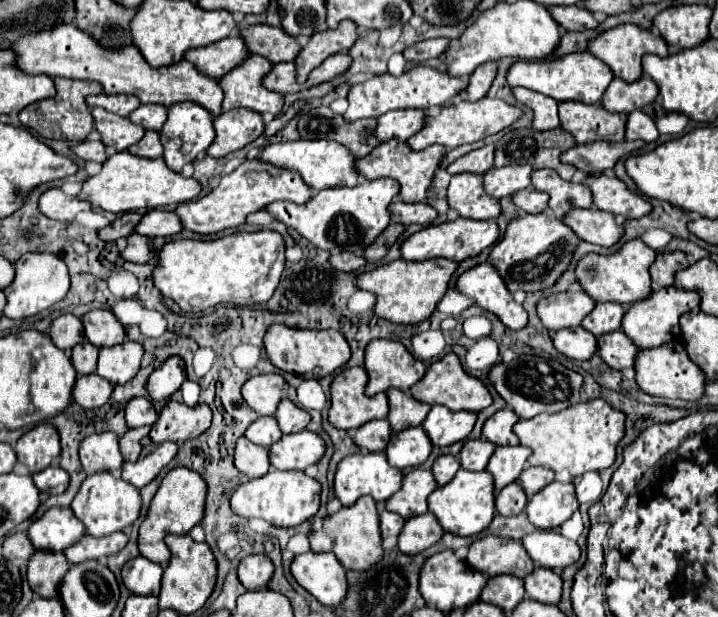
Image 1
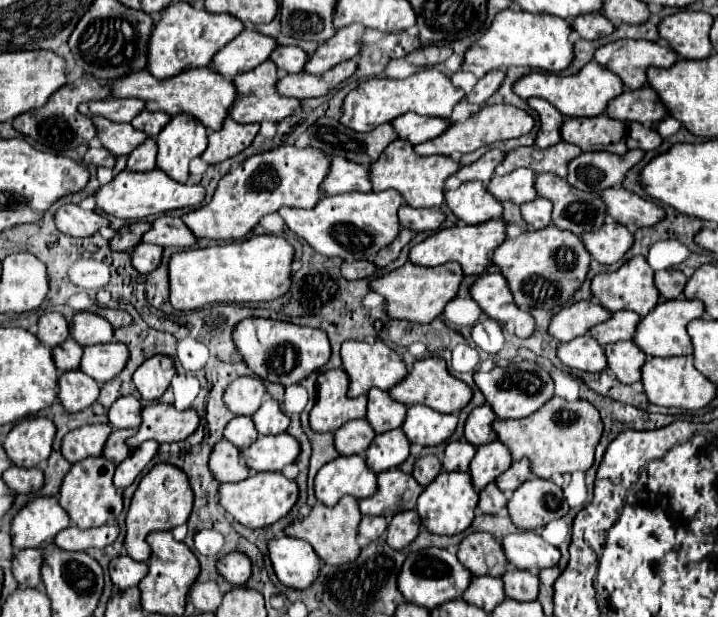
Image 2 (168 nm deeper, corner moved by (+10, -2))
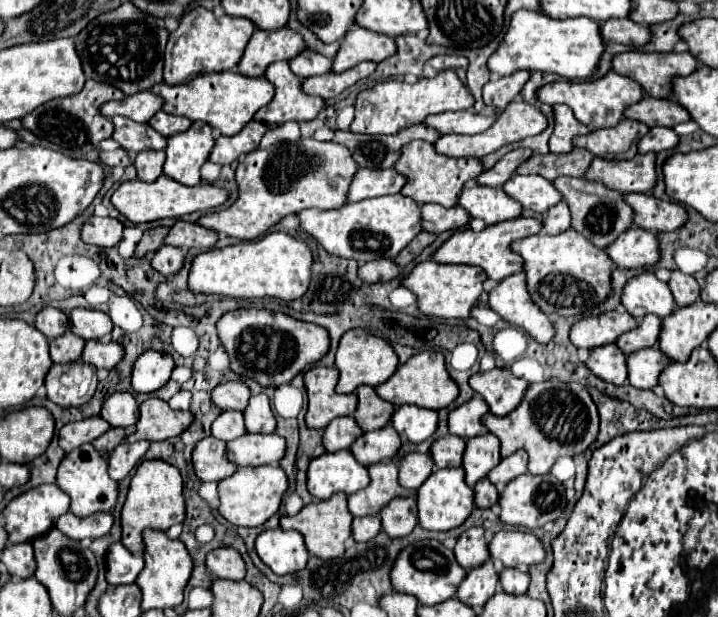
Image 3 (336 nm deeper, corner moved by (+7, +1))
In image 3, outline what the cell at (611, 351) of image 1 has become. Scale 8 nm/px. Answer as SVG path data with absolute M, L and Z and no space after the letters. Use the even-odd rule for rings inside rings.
M647 348L633 352L627 358L627 368L629 368L629 384L641 390L653 390L659 382L657 378L661 376L661 370L669 366L669 360L661 350L657 348Z

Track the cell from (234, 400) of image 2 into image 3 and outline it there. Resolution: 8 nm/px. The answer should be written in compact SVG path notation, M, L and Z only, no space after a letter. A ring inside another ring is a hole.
M225 382L215 386L211 400L219 410L245 410L251 392L243 382Z

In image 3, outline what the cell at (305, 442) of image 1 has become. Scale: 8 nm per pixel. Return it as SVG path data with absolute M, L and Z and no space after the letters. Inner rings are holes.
M243 434L227 444L227 458L240 466L275 464L285 454L285 440L277 434Z

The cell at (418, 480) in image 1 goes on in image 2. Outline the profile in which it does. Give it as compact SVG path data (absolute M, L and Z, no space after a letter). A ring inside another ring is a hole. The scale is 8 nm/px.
M390 469L378 475L378 493L360 501L362 515L382 515L392 519L396 513L416 507L418 495L424 487L400 469Z

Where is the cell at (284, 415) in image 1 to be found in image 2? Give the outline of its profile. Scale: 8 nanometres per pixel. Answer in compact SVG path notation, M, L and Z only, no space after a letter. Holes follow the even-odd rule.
M272 397L264 399L264 403L252 415L252 419L260 435L278 435L278 433L284 433L290 425L290 417L282 413L280 403Z

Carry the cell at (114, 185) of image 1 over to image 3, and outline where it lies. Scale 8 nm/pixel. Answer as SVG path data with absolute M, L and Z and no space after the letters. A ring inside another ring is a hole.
M161 176L155 182L141 182L141 180L129 180L123 182L111 196L113 206L127 216L133 224L141 224L141 222L155 222L155 220L163 220L163 218L181 218L185 214L191 212L207 212L207 210L215 210L219 206L223 206L229 200L229 192L225 188L213 186L213 184L199 184L195 188L183 186L167 176Z

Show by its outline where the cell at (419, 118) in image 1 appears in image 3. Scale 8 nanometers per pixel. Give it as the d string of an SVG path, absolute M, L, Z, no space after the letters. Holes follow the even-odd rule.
M465 110L465 112L443 112L429 116L425 124L439 130L441 134L481 134L489 126L493 126L495 120L497 120L495 114L483 116L477 114L475 110Z

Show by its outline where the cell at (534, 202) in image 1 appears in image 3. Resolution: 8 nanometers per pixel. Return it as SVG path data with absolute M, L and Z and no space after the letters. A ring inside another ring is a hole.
M561 200L557 206L549 210L543 222L543 228L547 230L547 234L561 234L571 228L571 214L569 214L569 206L565 200Z

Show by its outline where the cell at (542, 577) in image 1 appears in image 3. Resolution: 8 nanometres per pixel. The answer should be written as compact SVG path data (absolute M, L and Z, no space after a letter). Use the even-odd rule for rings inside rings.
M503 568L499 584L507 594L525 594L529 588L529 574L519 568Z

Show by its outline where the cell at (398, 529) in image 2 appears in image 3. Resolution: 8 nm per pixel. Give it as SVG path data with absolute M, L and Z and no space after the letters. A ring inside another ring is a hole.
M393 498L393 502L387 502L387 506L379 514L383 530L391 538L401 538L411 534L411 530L417 524L417 504L415 498Z

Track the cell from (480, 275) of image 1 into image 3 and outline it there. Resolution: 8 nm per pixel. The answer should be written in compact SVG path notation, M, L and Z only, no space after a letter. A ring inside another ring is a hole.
M523 272L499 282L499 286L489 292L489 306L511 326L527 330L537 342L547 344L555 336L549 316L543 314L537 304L533 304Z

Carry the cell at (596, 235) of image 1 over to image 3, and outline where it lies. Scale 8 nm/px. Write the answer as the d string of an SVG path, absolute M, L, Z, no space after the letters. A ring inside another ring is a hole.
M631 226L625 234L621 234L609 248L609 258L619 268L643 268L651 270L659 262L659 246L657 246L657 234L649 230L641 230L637 226Z

